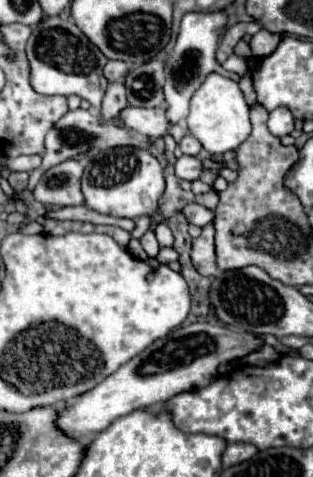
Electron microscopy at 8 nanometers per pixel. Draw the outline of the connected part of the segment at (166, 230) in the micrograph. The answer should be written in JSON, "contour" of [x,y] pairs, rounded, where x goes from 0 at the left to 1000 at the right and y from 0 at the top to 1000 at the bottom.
{"contour":[[[505,468],[498,480],[492,480],[492,488],[498,488],[498,501],[505,501],[511,518],[550,518],[556,493],[550,493],[550,480],[530,468]]]}

